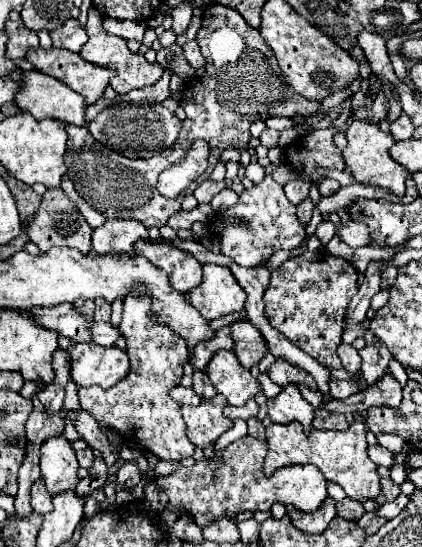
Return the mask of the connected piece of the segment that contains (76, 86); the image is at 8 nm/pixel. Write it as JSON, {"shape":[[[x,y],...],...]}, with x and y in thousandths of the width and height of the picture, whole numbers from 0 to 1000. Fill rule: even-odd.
{"shape":[[[76,88],[66,91],[62,110],[85,128],[147,146],[175,168],[194,172],[204,190],[223,190],[246,172],[246,161],[265,143],[265,128],[204,113],[190,106],[190,99],[156,88]]]}

